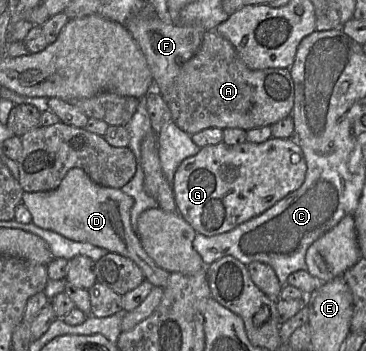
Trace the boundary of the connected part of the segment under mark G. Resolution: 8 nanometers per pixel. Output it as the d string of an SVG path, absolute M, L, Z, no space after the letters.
M294 137L263 143L218 143L201 148L178 167L172 189L177 211L197 234L215 236L259 216L305 181L307 163Z

